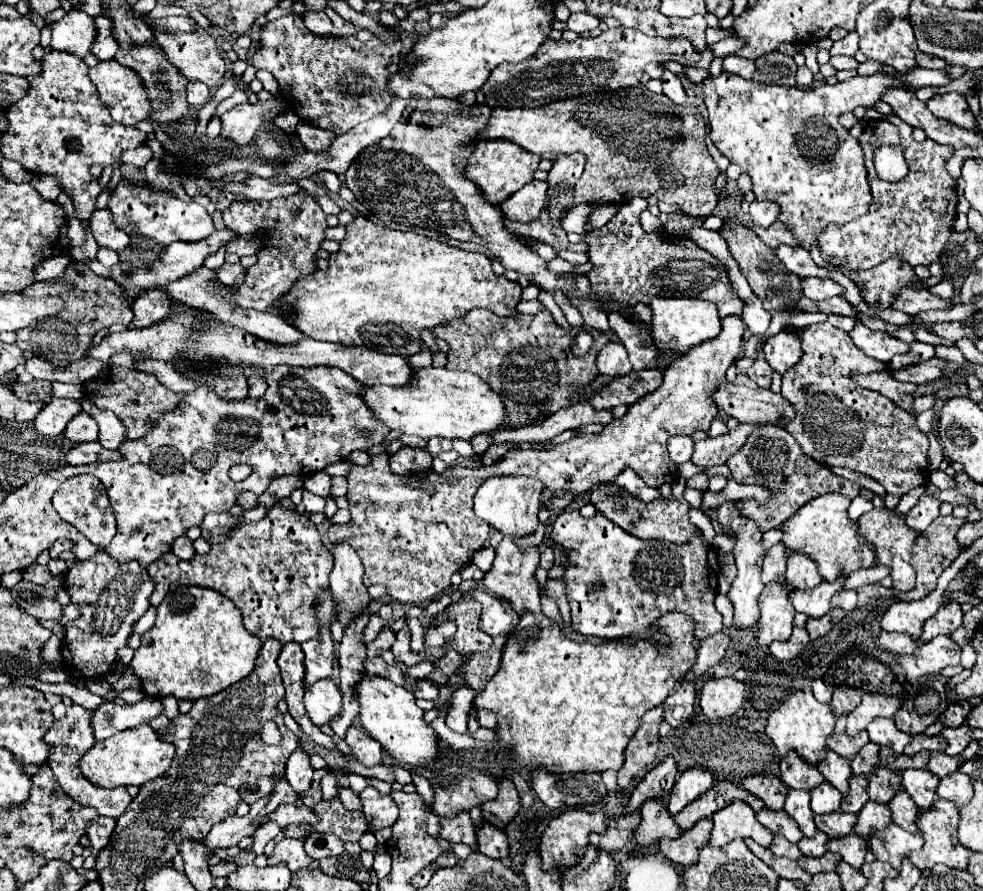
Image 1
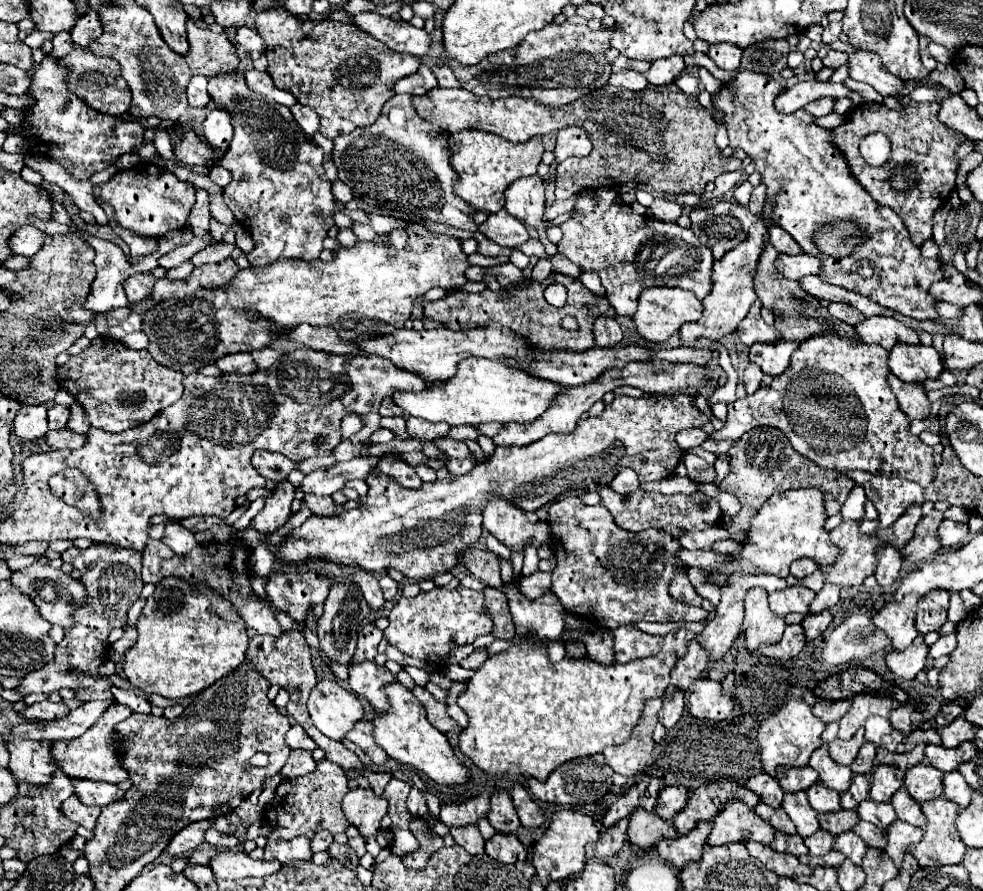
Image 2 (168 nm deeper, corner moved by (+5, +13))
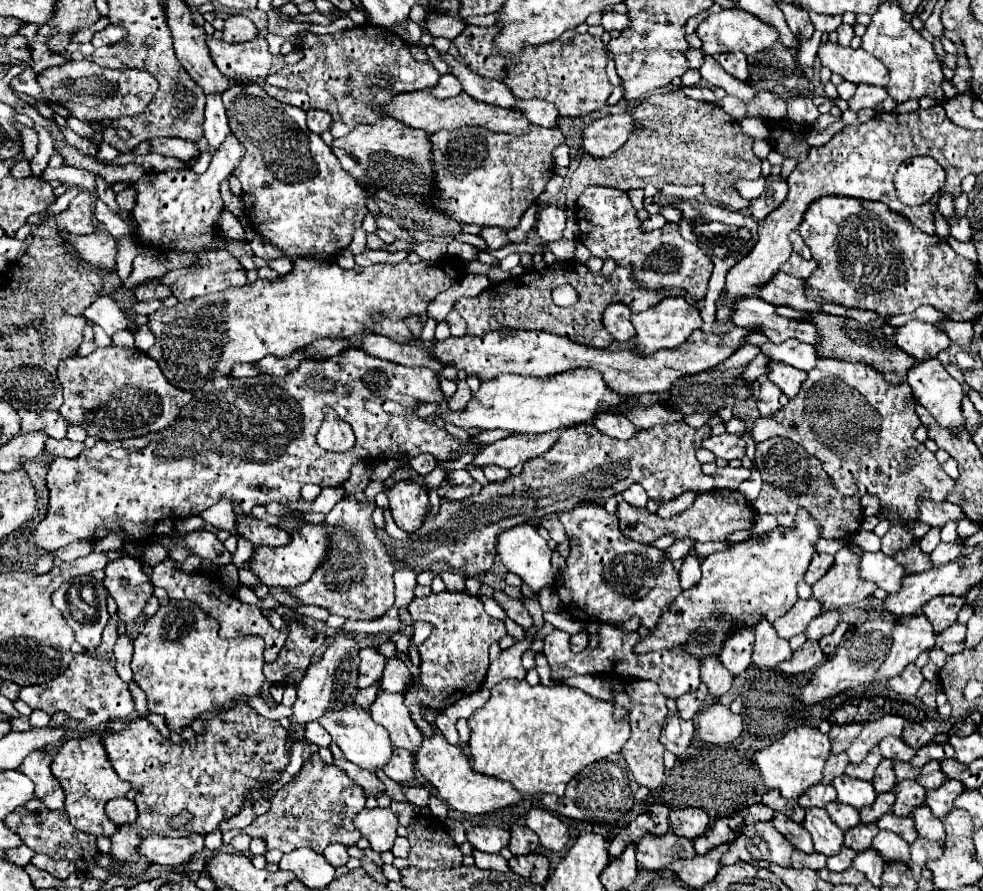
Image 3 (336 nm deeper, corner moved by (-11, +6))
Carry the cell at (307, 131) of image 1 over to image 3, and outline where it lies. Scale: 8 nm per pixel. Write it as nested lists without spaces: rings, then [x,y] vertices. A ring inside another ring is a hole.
[[[308,109],[308,129],[312,133],[324,133],[330,129],[330,113],[328,111],[318,111],[318,109]]]

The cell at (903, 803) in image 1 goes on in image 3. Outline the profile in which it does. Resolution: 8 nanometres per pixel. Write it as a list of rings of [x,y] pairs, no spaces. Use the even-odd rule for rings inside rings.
[[[926,805],[916,807],[916,811],[912,811],[912,819],[914,819],[916,831],[920,837],[936,841],[936,843],[944,843],[944,839],[946,839],[944,825],[938,817],[932,815],[932,811]]]

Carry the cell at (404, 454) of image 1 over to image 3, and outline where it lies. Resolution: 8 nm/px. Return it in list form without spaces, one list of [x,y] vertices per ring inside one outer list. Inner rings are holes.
[[[396,481],[388,491],[390,511],[396,525],[404,531],[416,531],[428,511],[428,489],[426,485],[412,481]]]

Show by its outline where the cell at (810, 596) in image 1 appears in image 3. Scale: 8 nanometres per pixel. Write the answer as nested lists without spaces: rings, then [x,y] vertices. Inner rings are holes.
[[[810,597],[810,599],[798,599],[796,605],[778,621],[774,621],[774,629],[778,631],[780,637],[790,639],[798,633],[804,633],[808,623],[820,613],[820,601]]]

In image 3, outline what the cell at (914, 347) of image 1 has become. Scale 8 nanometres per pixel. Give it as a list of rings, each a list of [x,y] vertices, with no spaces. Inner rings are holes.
[[[936,357],[912,367],[912,371],[908,371],[908,383],[916,401],[928,407],[940,425],[954,429],[964,425],[960,413],[960,401],[964,397],[962,387]]]

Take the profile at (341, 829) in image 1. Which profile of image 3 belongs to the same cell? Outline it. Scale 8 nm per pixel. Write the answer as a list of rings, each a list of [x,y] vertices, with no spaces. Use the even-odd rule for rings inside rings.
[[[314,753],[312,759],[304,763],[298,777],[284,785],[270,803],[270,811],[262,817],[256,817],[252,825],[242,831],[252,838],[264,839],[268,849],[290,853],[298,847],[312,847],[316,853],[322,853],[332,843],[350,847],[356,845],[362,837],[352,821],[364,809],[364,789],[348,779],[348,775],[344,775],[344,771],[340,771],[336,765],[322,765],[318,753]]]

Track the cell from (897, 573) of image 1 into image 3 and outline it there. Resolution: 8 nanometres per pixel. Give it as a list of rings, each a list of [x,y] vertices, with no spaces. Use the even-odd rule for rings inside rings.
[[[864,553],[860,561],[860,577],[874,581],[880,589],[888,593],[900,591],[900,581],[904,579],[906,571],[902,563],[896,563],[894,557],[878,553]]]

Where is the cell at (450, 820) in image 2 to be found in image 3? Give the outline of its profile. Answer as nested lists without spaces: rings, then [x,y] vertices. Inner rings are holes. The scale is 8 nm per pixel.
[[[474,825],[466,829],[466,841],[478,851],[498,853],[502,847],[506,847],[508,839],[510,833],[498,825]]]

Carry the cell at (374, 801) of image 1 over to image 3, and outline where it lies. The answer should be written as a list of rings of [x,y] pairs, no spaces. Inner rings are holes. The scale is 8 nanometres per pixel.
[[[364,807],[354,819],[354,827],[362,833],[362,837],[370,841],[370,847],[374,851],[382,853],[390,851],[394,845],[398,819],[388,807]]]

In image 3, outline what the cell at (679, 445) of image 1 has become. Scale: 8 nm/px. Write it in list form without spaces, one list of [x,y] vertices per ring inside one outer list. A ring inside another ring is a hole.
[[[718,435],[718,437],[708,437],[704,443],[702,443],[704,449],[712,451],[716,457],[722,457],[726,461],[732,461],[732,459],[742,459],[744,457],[744,441],[736,435]]]

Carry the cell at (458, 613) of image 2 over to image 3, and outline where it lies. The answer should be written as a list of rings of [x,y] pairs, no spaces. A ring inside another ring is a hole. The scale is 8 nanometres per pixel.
[[[430,593],[428,597],[414,599],[408,607],[412,619],[428,621],[434,625],[430,637],[418,647],[420,653],[420,679],[404,693],[406,707],[410,709],[412,721],[424,735],[432,735],[432,727],[422,719],[420,709],[428,707],[434,711],[444,711],[458,699],[478,691],[482,687],[484,675],[488,671],[488,647],[498,643],[506,635],[504,621],[490,617],[484,611],[480,597],[468,593]]]

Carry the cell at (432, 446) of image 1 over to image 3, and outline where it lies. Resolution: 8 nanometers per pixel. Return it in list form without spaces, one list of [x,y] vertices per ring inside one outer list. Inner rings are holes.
[[[486,465],[486,467],[484,467],[484,475],[486,475],[488,481],[502,481],[502,479],[506,479],[510,473],[508,473],[508,469],[502,469],[502,467],[498,467],[498,465]]]

